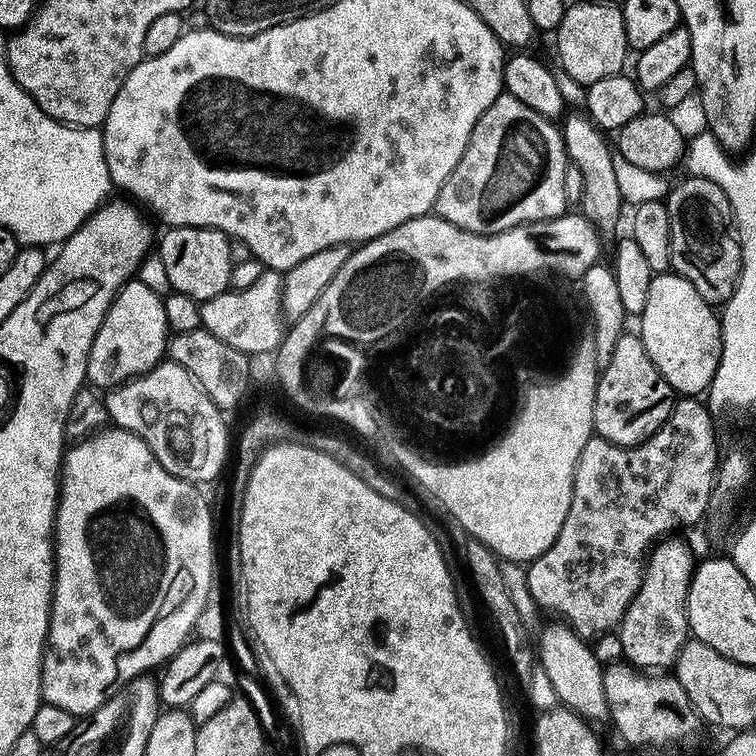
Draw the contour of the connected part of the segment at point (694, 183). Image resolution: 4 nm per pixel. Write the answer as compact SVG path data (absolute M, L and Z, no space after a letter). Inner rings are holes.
M684 178L680 185L669 191L666 201L670 210L670 242L672 243L672 272L686 278L702 298L713 306L726 306L734 298L740 275L744 269L740 233L736 231L736 215L730 206L730 198L718 186L709 180Z

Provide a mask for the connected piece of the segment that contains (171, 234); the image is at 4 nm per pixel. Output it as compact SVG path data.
M196 227L171 228L166 234L161 244L159 241L158 254L166 266L173 291L187 294L201 304L229 291L234 266L229 237L220 231Z

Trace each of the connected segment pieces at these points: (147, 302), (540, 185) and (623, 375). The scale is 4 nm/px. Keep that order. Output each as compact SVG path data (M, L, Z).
M138 282L130 283L110 306L102 322L102 330L98 330L94 338L88 359L87 383L103 390L121 388L165 363L169 343L170 329L166 322L164 297Z
M501 94L486 110L470 138L470 146L454 174L438 194L435 215L479 236L497 236L524 224L557 220L568 208L570 161L563 131L553 121Z
M625 334L618 346L614 346L612 360L603 365L600 374L594 402L595 435L614 446L636 448L666 426L670 414L676 409L677 399L677 392L666 378L662 378L658 366L654 366L654 358L646 354L642 337Z

